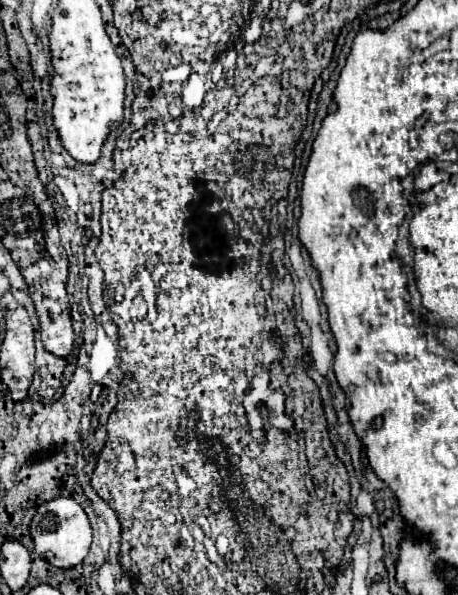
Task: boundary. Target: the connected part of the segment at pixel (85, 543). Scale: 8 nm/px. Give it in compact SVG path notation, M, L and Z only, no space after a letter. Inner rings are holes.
M57 497L53 501L43 503L31 519L29 525L35 551L57 569L71 569L79 565L91 547L91 525L83 511L83 507L71 497Z

